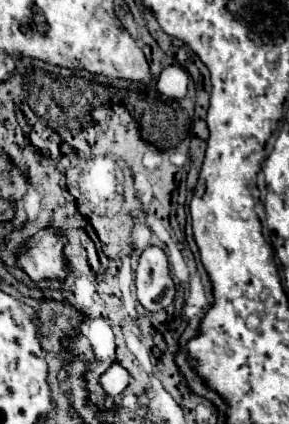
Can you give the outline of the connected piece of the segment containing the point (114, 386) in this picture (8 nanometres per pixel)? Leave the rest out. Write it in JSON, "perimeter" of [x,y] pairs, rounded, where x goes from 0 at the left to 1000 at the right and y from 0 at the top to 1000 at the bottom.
{"perimeter":[[[384,861],[384,870],[349,889],[349,908],[370,932],[398,936],[446,908],[446,880],[419,861]]]}

